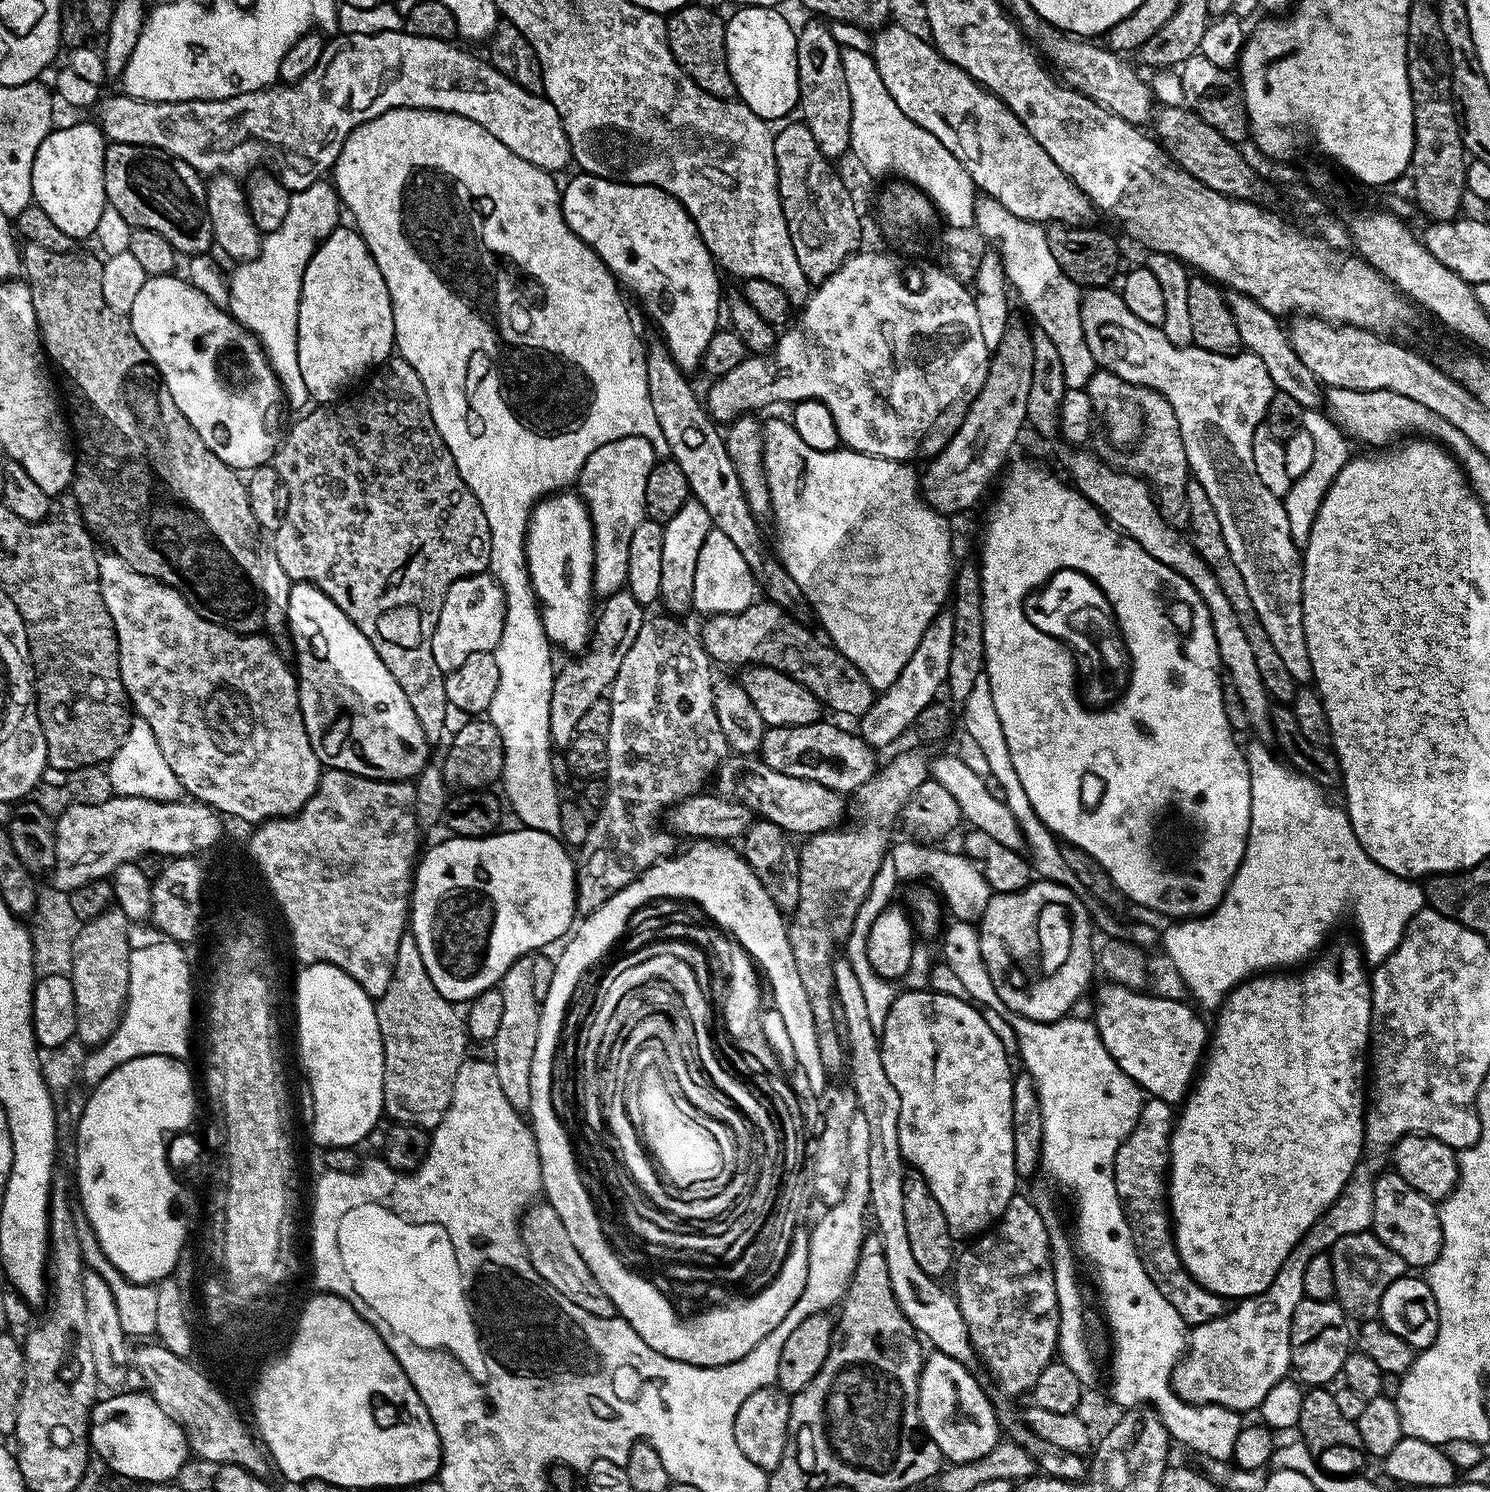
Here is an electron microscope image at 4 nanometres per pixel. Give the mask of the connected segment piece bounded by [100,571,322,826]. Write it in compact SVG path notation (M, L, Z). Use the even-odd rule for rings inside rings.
M129 571L127 575L128 580L104 578L100 582L102 602L106 602L106 610L110 610L110 618L114 622L116 631L120 677L124 683L124 694L129 705L134 709L135 715L141 720L150 722L150 730L154 730L154 738L158 738L158 746L162 746L162 758L166 758L166 762L170 762L170 770L178 774L181 789L189 797L199 800L202 804L208 804L225 817L237 816L240 820L249 820L252 826L259 825L266 820L274 820L278 816L292 816L295 812L300 812L302 806L315 794L316 787L320 784L322 765L318 754L314 754L314 746L310 746L310 738L302 722L298 677L290 667L289 661L287 664L280 657L283 655L267 635L231 632L221 624L199 616L189 606L181 592L175 592L170 586L160 584L157 580L152 580L134 571Z

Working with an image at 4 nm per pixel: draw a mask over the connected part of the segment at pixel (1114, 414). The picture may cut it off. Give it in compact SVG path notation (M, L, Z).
M1097 370L1092 373L1087 389L1095 419L1104 427L1108 439L1109 464L1126 472L1134 472L1148 481L1160 513L1168 517L1168 525L1181 530L1190 522L1188 482L1190 469L1182 430L1174 414L1174 406L1162 394L1141 384L1131 384L1118 374Z

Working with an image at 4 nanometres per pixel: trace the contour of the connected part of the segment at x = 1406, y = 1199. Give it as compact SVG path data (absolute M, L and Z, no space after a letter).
M1393 1170L1381 1172L1374 1182L1374 1210L1370 1231L1386 1246L1390 1246L1390 1250L1394 1250L1394 1254L1398 1254L1398 1258L1402 1258L1412 1270L1424 1270L1434 1263L1444 1241L1439 1207L1418 1194L1418 1190L1410 1186L1410 1182L1406 1182Z

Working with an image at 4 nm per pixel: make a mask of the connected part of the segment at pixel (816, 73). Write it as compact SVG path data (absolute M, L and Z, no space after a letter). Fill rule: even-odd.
M812 18L804 29L796 32L796 65L800 91L798 112L799 115L804 115L801 116L802 122L810 134L814 134L818 150L822 150L829 162L836 162L843 152L849 151L852 142L852 103L850 86L846 86L846 70L842 70L842 44L836 41L835 34L827 26L829 27L827 23Z

